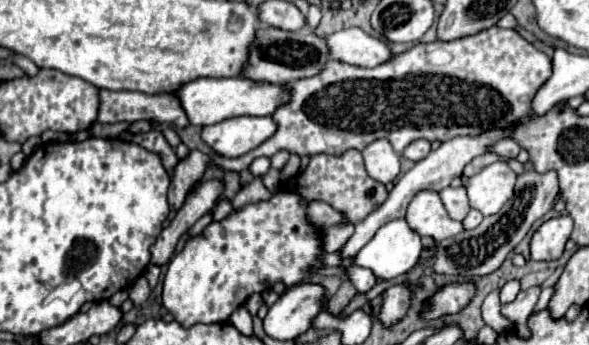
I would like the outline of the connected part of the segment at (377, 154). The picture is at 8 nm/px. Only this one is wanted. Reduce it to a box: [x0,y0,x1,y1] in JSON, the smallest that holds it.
[362,140,400,184]

